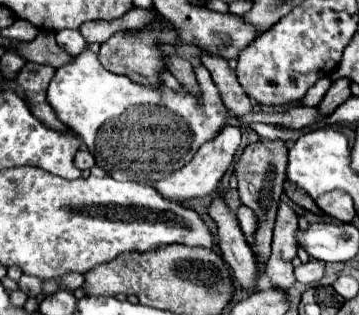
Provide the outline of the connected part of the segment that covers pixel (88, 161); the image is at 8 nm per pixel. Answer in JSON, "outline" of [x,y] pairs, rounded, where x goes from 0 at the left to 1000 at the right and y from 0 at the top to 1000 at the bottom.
{"outline":[[[223,473],[223,479],[212,486],[206,524],[212,524],[217,537],[251,537],[251,530],[262,524],[262,498],[251,492],[251,479],[245,479],[245,473]]]}

